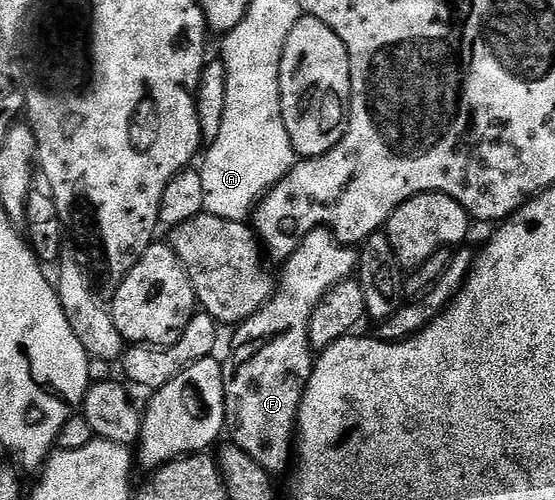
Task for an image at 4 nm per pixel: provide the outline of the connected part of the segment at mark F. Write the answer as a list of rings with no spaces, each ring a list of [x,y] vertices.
[[[326,227],[313,229],[292,251],[292,255],[281,266],[282,274],[276,277],[274,297],[264,308],[256,311],[234,333],[234,377],[226,382],[226,427],[230,433],[229,440],[239,445],[264,471],[277,475],[291,468],[292,446],[296,441],[296,426],[298,423],[298,408],[302,402],[304,391],[310,382],[316,360],[315,350],[310,348],[310,320],[324,295],[341,281],[351,280],[358,267],[358,253],[351,246],[340,243],[336,235]]]

